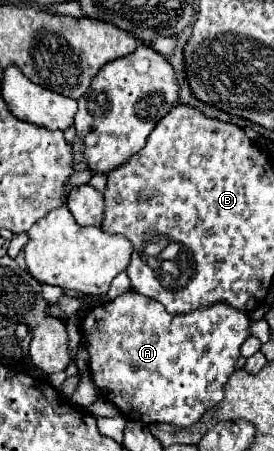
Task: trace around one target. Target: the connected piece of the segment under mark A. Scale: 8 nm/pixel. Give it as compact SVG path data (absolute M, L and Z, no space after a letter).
M126 291L112 301L112 311L108 305L94 309L94 329L82 327L82 335L90 353L88 365L92 381L100 395L108 403L114 403L126 419L144 425L170 423L176 427L190 427L206 409L222 401L224 383L236 369L242 343L250 337L250 319L246 313L226 309L226 305L198 309L198 313L188 313L186 317L170 317L158 301L136 291Z

